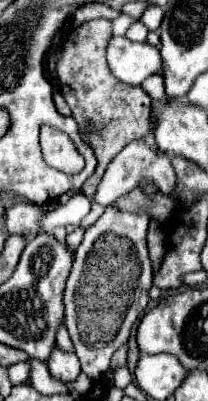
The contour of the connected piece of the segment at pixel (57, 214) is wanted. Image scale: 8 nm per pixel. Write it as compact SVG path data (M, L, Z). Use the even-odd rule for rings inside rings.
M77 194L65 206L59 206L45 214L43 232L51 232L53 228L67 226L67 224L79 226L79 222L89 214L89 210L91 210L91 202L83 194Z

